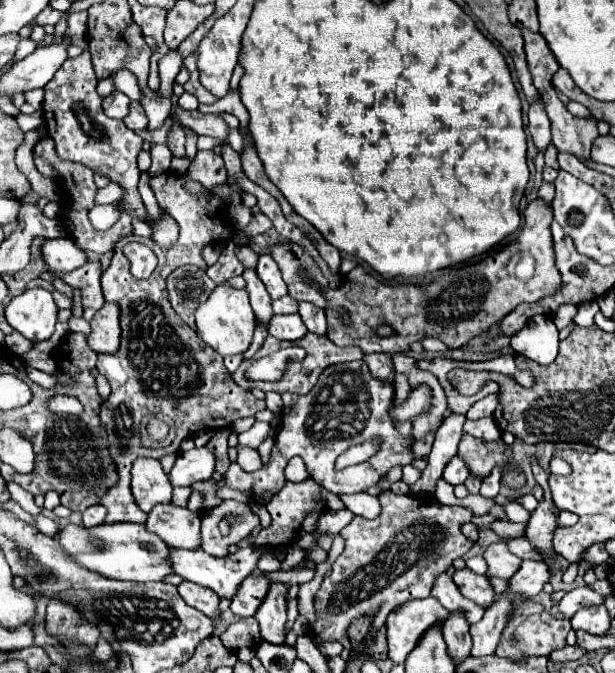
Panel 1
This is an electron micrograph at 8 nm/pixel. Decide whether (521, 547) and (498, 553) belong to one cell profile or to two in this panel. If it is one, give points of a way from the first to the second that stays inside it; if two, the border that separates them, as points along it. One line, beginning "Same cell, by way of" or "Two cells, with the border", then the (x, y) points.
Two cells, with the border (506, 540), (506, 544), (507, 547), (510, 549), (510, 552), (514, 553), (517, 557), (520, 557), (522, 560)

